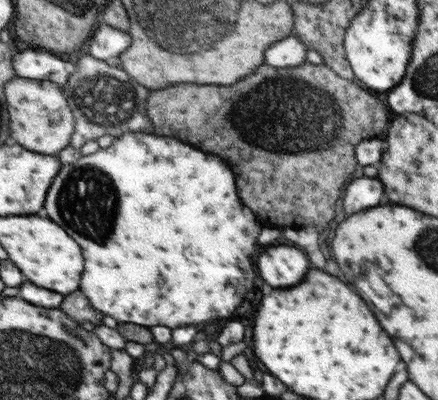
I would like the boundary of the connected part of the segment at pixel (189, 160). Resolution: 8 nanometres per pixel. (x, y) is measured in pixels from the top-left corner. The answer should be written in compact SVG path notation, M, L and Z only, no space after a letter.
M128 132L121 138L114 139L108 148L101 148L91 155L81 155L79 161L65 165L63 171L59 173L59 179L55 179L55 187L51 187L51 195L47 197L47 211L51 219L55 219L55 223L59 223L61 227L67 227L67 231L71 231L71 235L75 235L79 243L83 243L83 251L87 251L87 275L83 275L83 291L91 299L95 309L115 317L117 321L125 321L125 323L129 321L145 327L167 325L175 329L183 325L199 325L215 319L227 319L227 315L235 311L243 295L251 289L255 271L253 271L253 259L249 255L255 253L255 239L261 225L257 223L253 211L239 201L233 173L229 171L229 167L219 157L191 149L191 145L181 143L175 137L157 137L143 132Z

